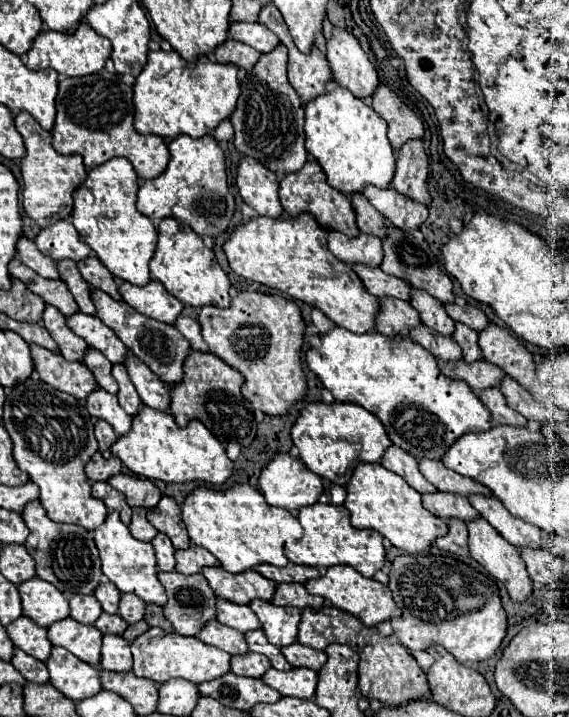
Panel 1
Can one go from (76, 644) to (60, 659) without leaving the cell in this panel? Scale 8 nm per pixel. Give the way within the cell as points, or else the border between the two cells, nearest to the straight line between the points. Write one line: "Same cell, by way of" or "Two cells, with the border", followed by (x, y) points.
Two cells, with the border (53, 646), (63, 647), (64, 649), (70, 651), (72, 655), (78, 657), (79, 660), (84, 661), (84, 663), (99, 668)

